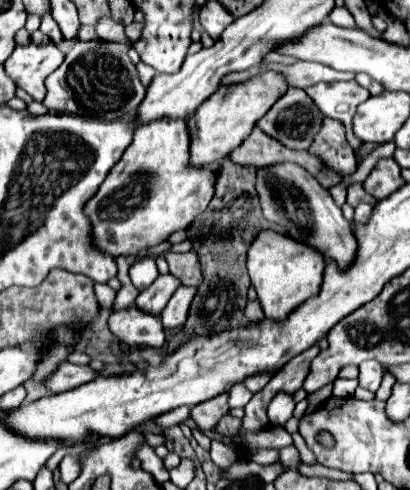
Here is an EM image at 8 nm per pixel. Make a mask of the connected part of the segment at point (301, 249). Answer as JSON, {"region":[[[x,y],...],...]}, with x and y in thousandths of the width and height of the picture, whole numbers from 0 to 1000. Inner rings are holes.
{"region":[[[637,469],[602,510],[602,551],[612,563],[612,580],[627,592],[646,645],[671,653],[695,649],[700,637],[778,596],[788,547],[793,527],[773,506],[671,469]]]}

